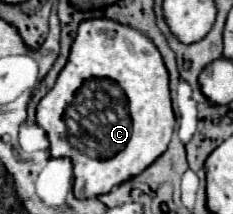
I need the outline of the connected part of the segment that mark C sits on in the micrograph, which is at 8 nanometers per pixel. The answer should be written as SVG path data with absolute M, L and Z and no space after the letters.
M107 16L81 20L65 68L55 86L37 106L37 124L45 128L49 136L51 156L69 156L73 160L75 196L91 198L107 194L113 186L143 172L169 146L175 128L175 114L171 110L169 74L161 52L149 36Z

